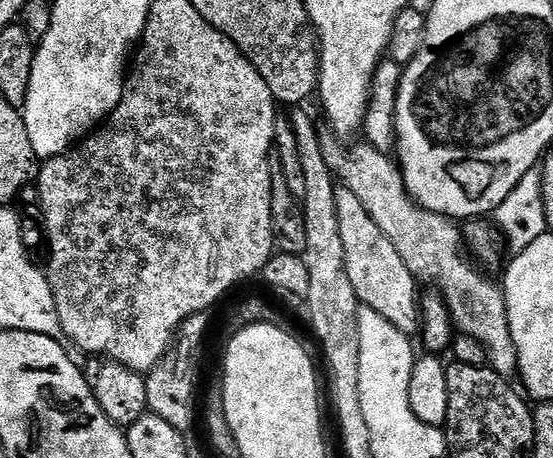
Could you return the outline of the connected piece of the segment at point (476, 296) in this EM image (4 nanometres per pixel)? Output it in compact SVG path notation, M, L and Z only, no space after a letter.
M388 58L382 59L381 65L375 70L363 129L363 136L369 139L370 145L365 144L358 152L352 152L341 145L344 143L332 131L325 130L321 132L323 158L327 158L327 166L333 171L334 177L349 188L351 194L359 198L359 202L363 202L367 214L375 218L375 226L379 226L379 230L391 238L391 246L395 246L399 258L403 258L413 277L422 285L429 284L425 286L432 286L441 293L453 317L456 331L462 336L475 338L485 347L488 367L494 368L503 377L516 377L519 372L517 347L515 338L511 338L504 287L498 281L496 284L491 277L484 276L489 274L471 259L462 229L456 228L453 225L456 223L450 217L440 216L415 203L403 182L400 167L381 153L392 153L397 147L397 127L393 119L402 71L402 64Z

